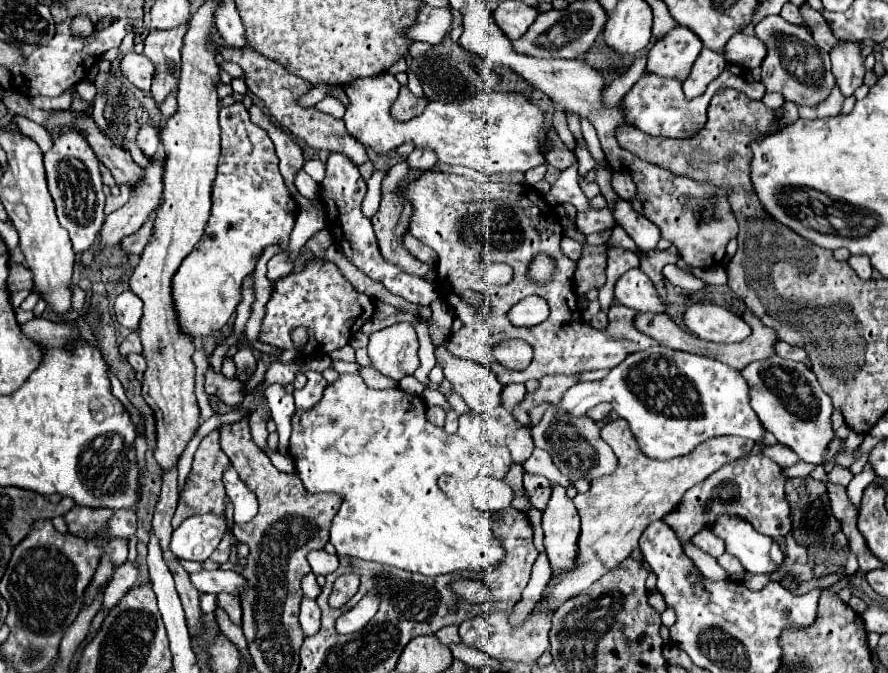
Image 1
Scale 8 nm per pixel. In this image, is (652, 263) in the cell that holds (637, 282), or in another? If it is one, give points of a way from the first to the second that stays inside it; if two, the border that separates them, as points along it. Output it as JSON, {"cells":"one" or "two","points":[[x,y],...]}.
{"cells":"two","points":[[639,268],[652,280],[661,304],[666,306]]}

